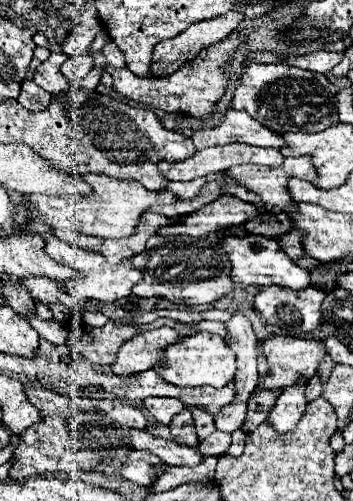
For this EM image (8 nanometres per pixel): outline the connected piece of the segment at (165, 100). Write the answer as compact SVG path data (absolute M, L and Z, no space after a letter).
M231 33L227 39L223 39L221 43L201 51L201 55L197 59L193 59L191 63L183 65L179 71L167 75L167 77L137 77L135 73L131 73L127 67L125 69L111 69L107 67L107 71L113 77L113 87L115 91L119 91L123 97L133 99L133 101L141 101L147 103L155 109L161 111L179 111L179 113L191 113L191 115L207 115L213 111L215 101L219 101L225 93L225 85L227 85L227 75L223 73L223 65L229 59L229 53L239 45L239 35Z

